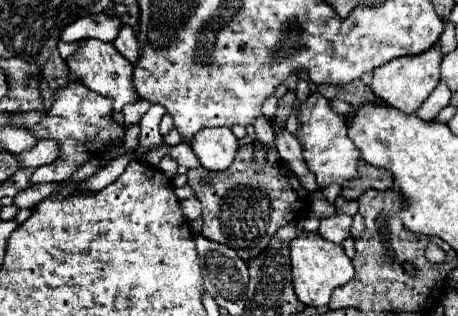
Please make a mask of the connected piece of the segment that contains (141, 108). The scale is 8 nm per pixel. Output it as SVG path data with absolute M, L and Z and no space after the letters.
M139 101L135 107L123 109L123 113L127 113L127 121L123 123L123 127L127 129L127 127L131 127L131 125L137 125L137 123L141 121L141 117L149 111L149 107L151 107L149 101Z

